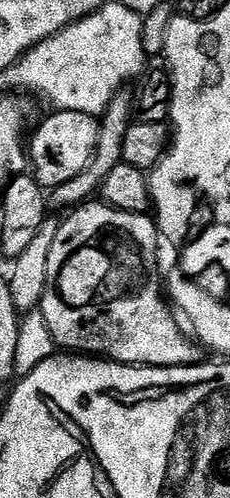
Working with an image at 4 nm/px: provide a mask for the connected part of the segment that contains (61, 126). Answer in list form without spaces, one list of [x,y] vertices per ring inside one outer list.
[[[59,109],[50,112],[48,115],[50,117],[38,127],[37,134],[34,137],[32,134],[31,140],[27,145],[27,152],[31,162],[32,176],[36,177],[38,185],[42,189],[51,191],[55,187],[67,183],[67,179],[75,179],[91,163],[99,143],[101,122],[98,118],[87,115],[83,111],[63,111]]]

